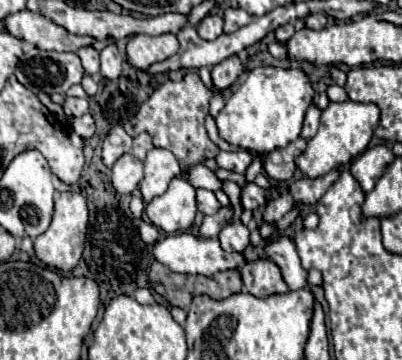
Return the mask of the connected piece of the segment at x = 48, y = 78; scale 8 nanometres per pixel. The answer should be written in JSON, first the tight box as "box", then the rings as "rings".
{"box":[16,47,84,93],"rings":[[[28,47],[16,67],[16,79],[34,93],[66,93],[82,77],[84,69],[76,53],[42,51],[38,47]]]}

